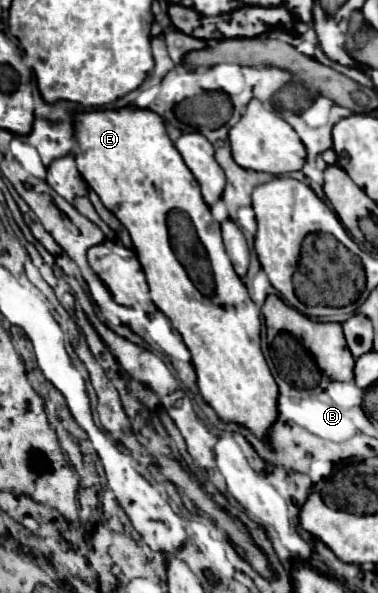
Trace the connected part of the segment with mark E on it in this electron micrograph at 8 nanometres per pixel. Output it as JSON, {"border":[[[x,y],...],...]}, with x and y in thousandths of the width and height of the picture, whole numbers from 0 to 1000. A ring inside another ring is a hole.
{"border":[[[341,180],[315,187],[230,187],[209,191],[198,201],[198,234],[209,241],[198,261],[204,285],[230,312],[267,332],[272,346],[294,352],[341,390],[357,427],[389,464],[399,504],[415,521],[447,535],[505,592],[505,612],[521,626],[537,676],[569,690],[585,710],[627,713],[659,723],[680,740],[706,744],[738,700],[738,653],[690,592],[685,521],[659,508],[648,481],[622,464],[585,406],[579,376],[537,339],[526,309],[516,309],[495,278],[474,268],[474,255],[463,255],[431,201],[405,187]],[[452,352],[479,352],[511,369],[521,400],[542,413],[569,460],[574,487],[563,501],[542,501],[516,487],[452,420],[442,396],[442,359]]]}

